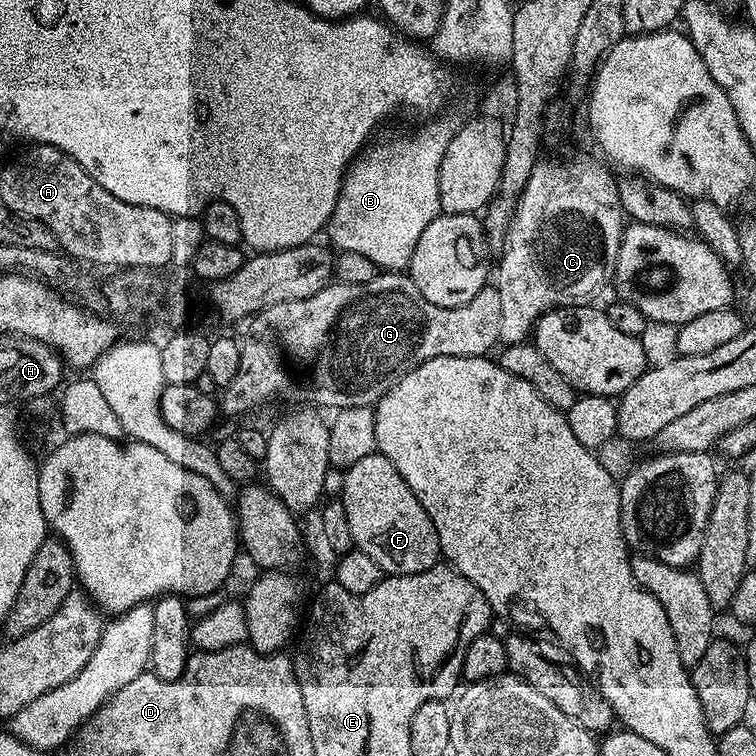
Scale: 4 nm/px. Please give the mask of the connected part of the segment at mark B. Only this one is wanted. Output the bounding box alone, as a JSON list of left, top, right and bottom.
[326,120,454,270]

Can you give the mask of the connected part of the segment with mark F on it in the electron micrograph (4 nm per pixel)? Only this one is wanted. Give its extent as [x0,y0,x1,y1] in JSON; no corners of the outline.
[338,451,441,574]

